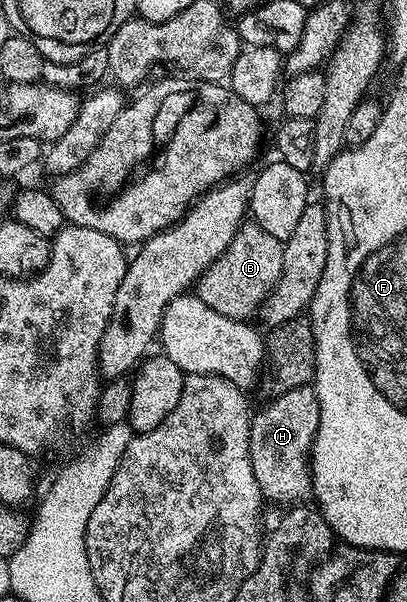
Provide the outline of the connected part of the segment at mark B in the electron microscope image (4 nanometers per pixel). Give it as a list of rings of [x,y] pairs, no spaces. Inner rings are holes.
[[[253,220],[243,221],[236,232],[232,244],[210,267],[198,277],[196,296],[216,308],[220,316],[228,316],[234,322],[244,322],[261,311],[262,302],[274,291],[274,286],[282,275],[284,264],[284,243],[276,236],[268,236]]]

